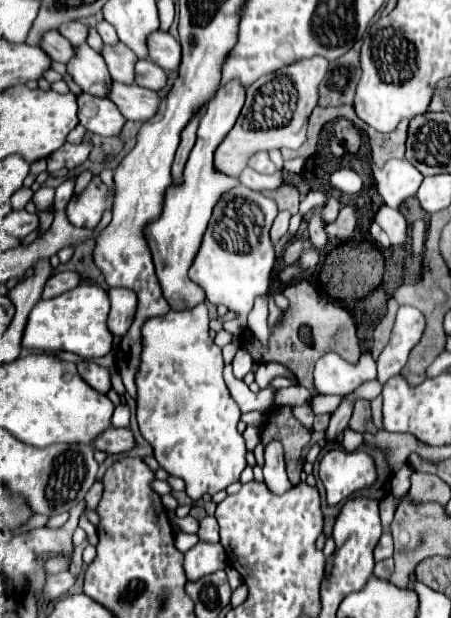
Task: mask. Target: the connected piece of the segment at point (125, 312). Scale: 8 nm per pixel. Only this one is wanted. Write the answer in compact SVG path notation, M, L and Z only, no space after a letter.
M115 287L115 289L109 289L107 295L111 301L107 329L111 331L111 335L121 337L127 333L127 327L131 325L131 319L135 315L135 293Z

